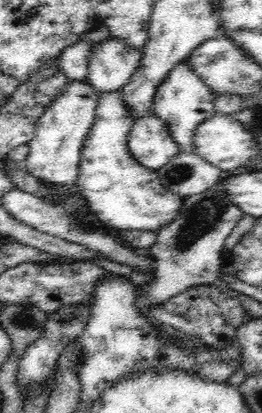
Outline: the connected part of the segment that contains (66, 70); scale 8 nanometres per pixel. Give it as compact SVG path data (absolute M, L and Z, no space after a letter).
M83 41L64 47L55 57L57 70L70 81L87 79L89 48L90 44Z

